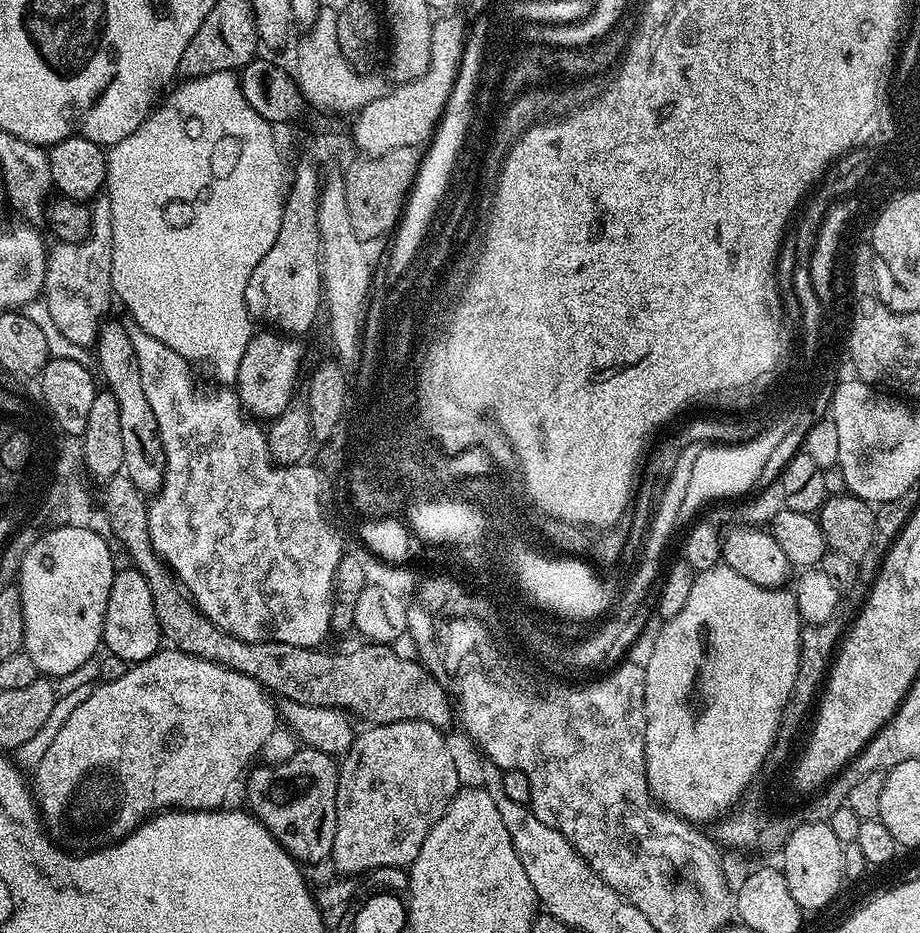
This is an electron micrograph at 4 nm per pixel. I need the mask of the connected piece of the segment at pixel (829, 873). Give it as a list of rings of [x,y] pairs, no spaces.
[[[802,824],[792,831],[782,849],[782,871],[786,886],[790,886],[790,895],[802,910],[811,913],[826,907],[839,894],[840,887],[845,886],[843,852],[844,845],[829,824]]]

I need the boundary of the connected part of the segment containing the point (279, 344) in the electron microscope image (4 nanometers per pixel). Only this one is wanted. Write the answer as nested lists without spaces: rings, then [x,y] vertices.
[[[260,330],[246,346],[246,354],[242,354],[242,362],[238,366],[234,391],[249,417],[271,422],[293,407],[292,395],[296,392],[296,379],[300,376],[300,363],[304,360],[304,348],[296,340],[299,339],[275,330]]]

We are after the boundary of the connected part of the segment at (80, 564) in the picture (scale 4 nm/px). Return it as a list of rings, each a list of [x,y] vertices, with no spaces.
[[[75,523],[45,531],[37,537],[34,546],[30,546],[20,567],[18,587],[24,619],[22,651],[28,655],[30,662],[34,662],[37,673],[48,678],[68,676],[78,671],[102,648],[106,606],[110,602],[110,586],[118,571],[118,564],[112,561],[113,545],[105,537],[99,536],[92,526],[80,527],[79,523]]]

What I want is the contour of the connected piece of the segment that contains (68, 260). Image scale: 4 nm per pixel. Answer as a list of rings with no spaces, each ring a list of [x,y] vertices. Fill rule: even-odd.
[[[101,194],[91,201],[91,234],[80,243],[55,243],[48,253],[47,274],[44,279],[42,299],[54,319],[61,334],[71,343],[91,347],[95,345],[104,313],[112,302],[112,266],[113,266],[113,216],[110,214],[110,200]]]

